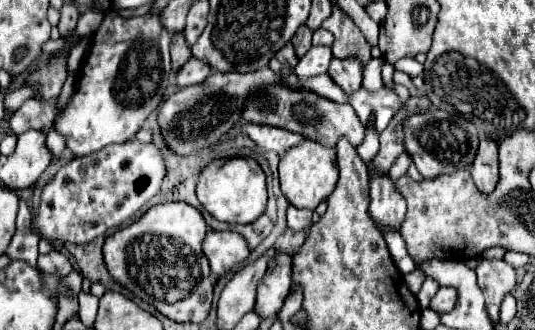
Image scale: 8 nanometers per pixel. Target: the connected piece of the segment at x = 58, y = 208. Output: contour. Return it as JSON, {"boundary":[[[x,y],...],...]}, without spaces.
{"boundary":[[[129,140],[105,146],[87,156],[73,158],[41,190],[41,204],[31,220],[31,232],[59,242],[91,242],[111,228],[119,228],[149,198],[153,198],[165,178],[165,164],[153,144]]]}

